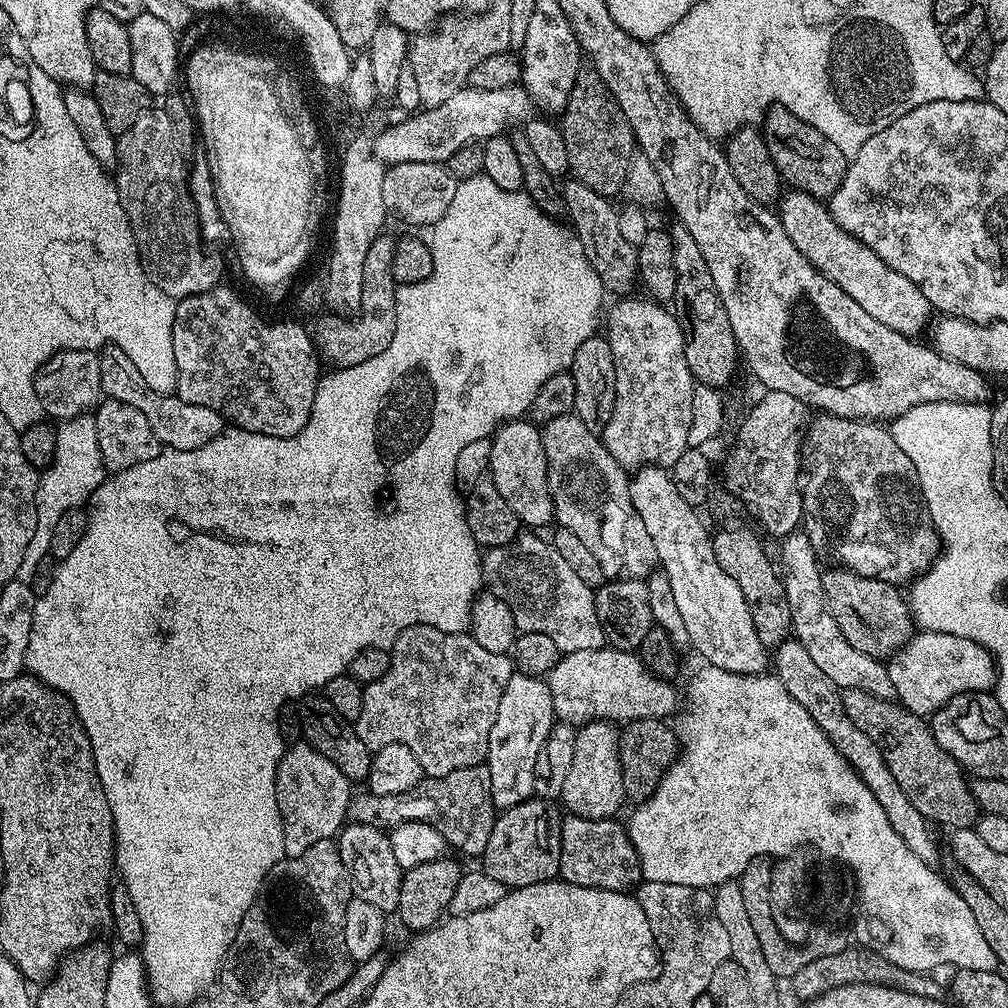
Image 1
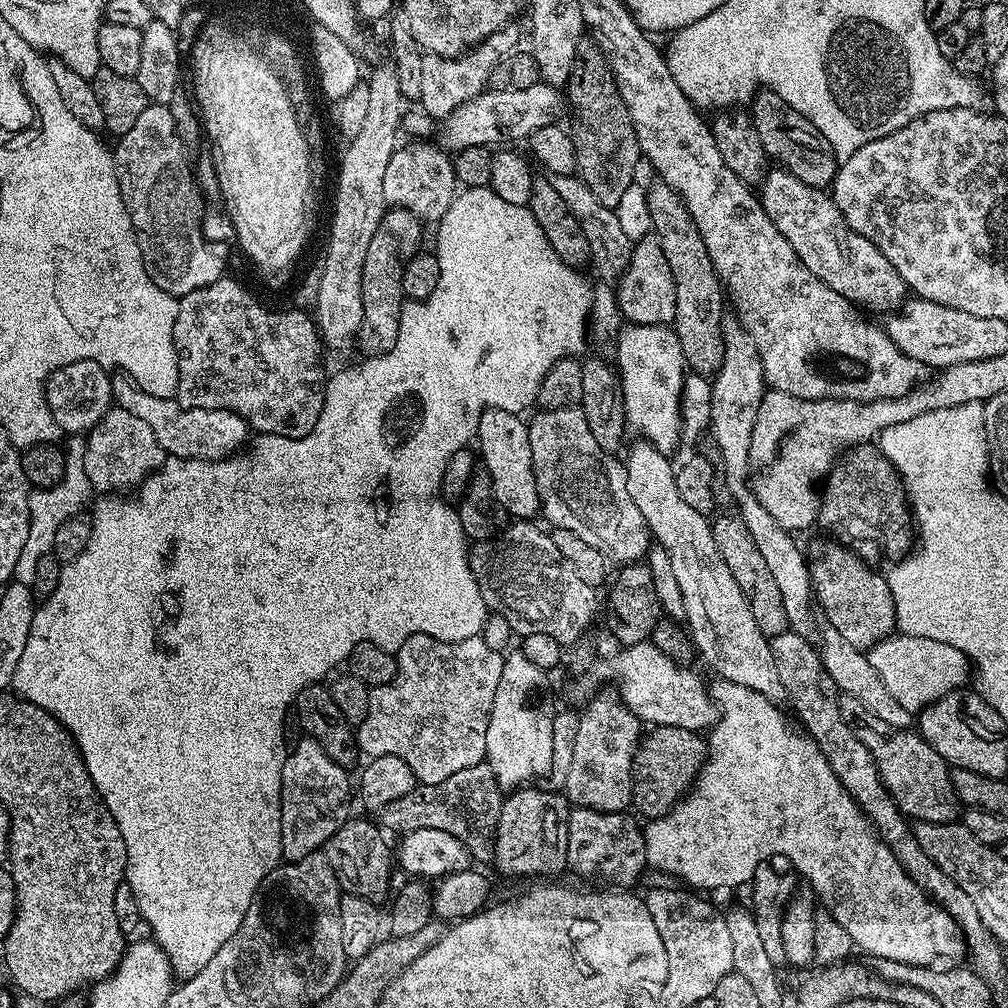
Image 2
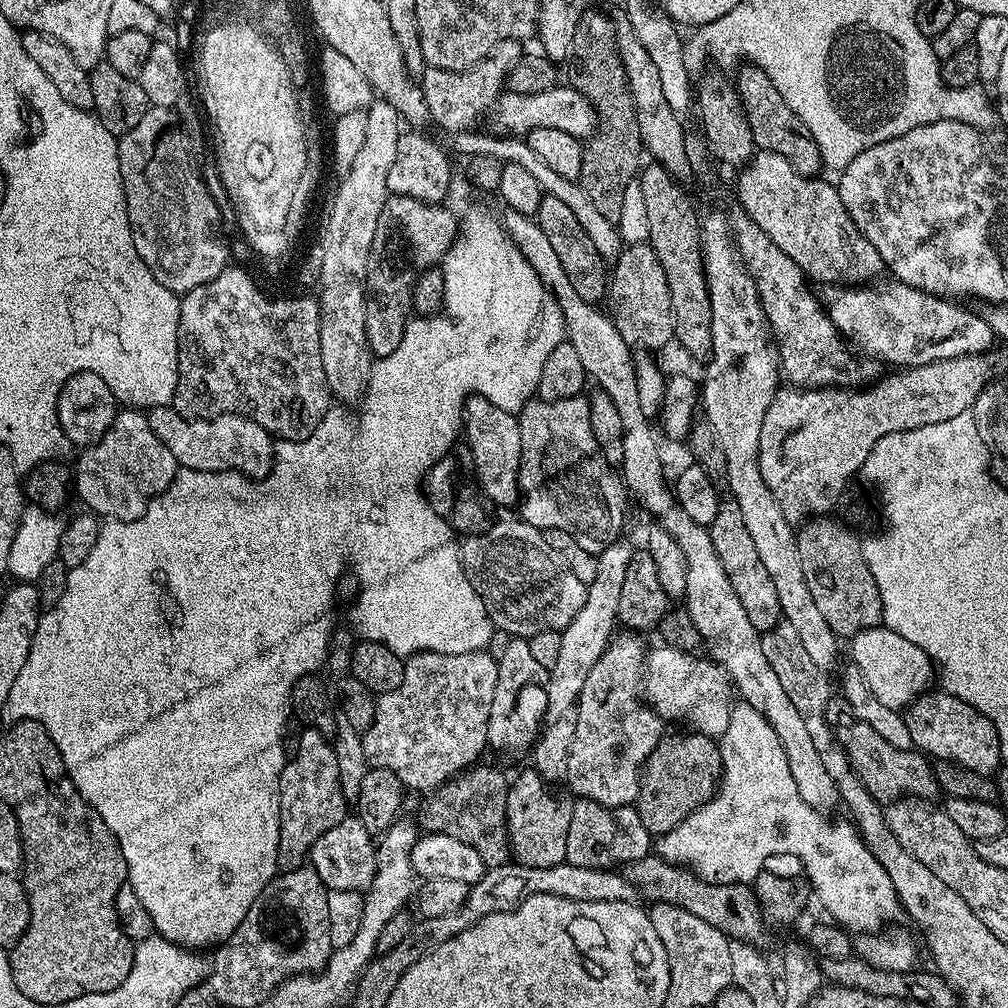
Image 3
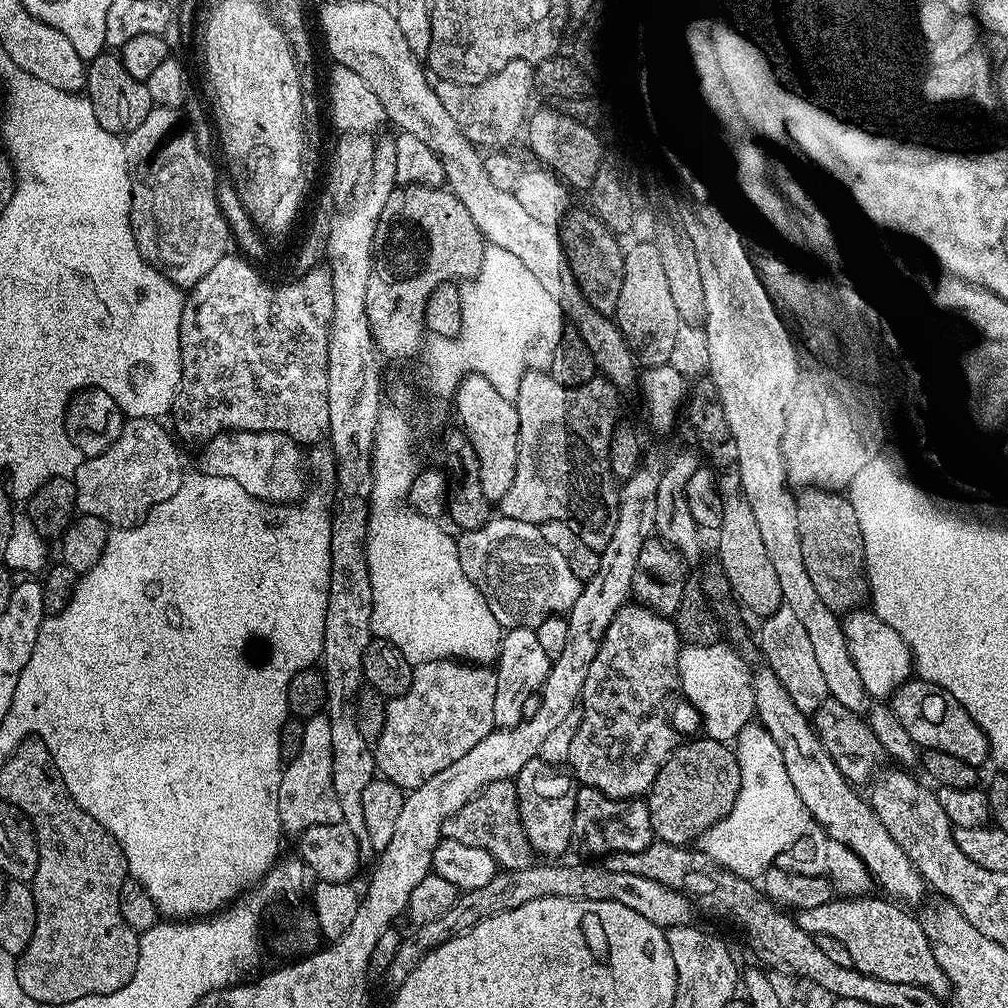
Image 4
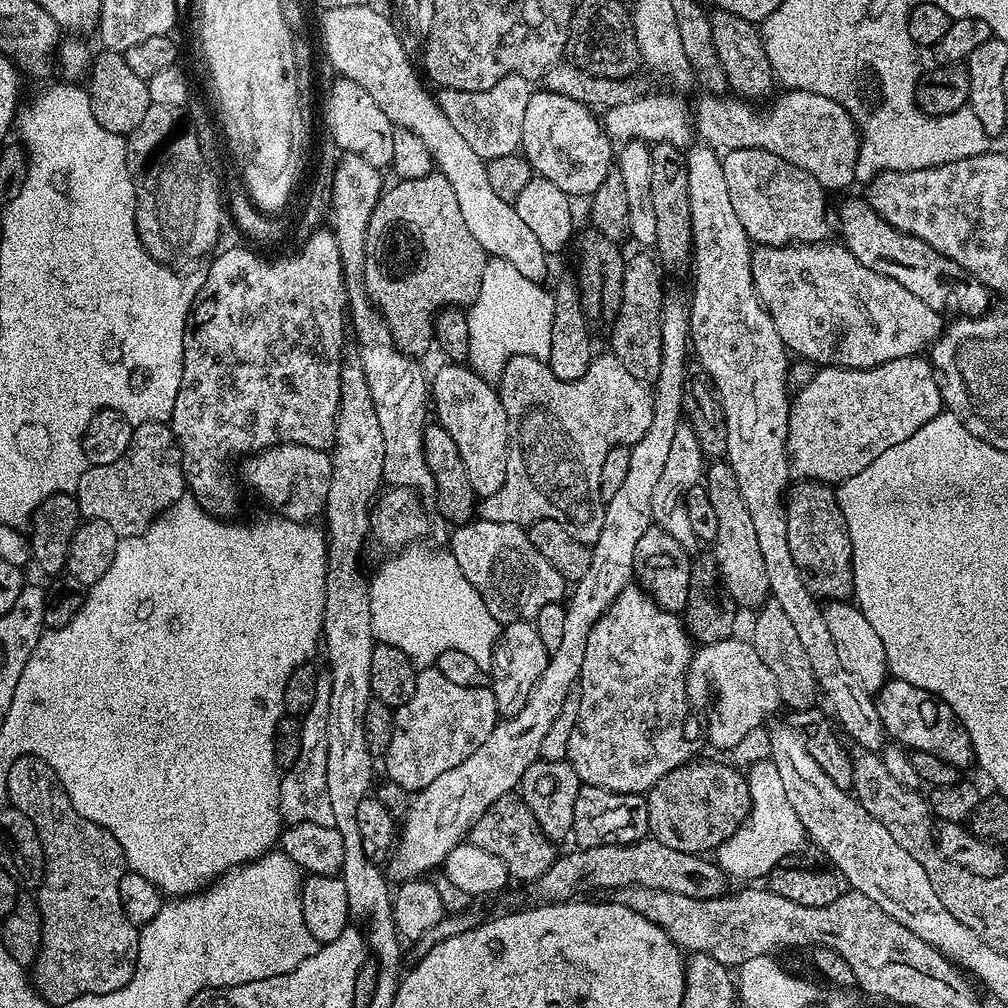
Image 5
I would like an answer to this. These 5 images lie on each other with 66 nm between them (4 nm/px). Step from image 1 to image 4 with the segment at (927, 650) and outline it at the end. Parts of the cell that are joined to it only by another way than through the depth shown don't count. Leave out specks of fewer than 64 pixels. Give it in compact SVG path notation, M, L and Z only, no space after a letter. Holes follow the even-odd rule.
M857 610L845 615L842 620L842 629L844 645L848 648L854 670L858 670L858 678L862 678L862 686L869 697L891 697L896 689L913 675L912 654L904 640L871 611Z

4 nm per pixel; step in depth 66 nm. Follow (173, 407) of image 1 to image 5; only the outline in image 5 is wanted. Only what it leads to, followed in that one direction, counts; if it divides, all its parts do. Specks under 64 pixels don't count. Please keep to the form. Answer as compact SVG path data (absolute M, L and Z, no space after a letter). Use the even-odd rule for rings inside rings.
M274 444L243 457L241 464L245 482L272 507L269 509L275 515L307 524L323 513L332 477L332 458L325 449L305 444Z

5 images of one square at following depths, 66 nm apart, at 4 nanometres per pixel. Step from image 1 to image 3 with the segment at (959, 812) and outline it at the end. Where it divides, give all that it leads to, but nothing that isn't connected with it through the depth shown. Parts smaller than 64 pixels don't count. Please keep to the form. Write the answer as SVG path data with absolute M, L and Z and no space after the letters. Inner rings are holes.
M832 695L826 706L826 722L832 727L836 741L846 750L852 767L875 800L891 802L911 798L932 802L937 799L935 796L941 795L934 764L929 757L919 750L898 750L890 746L890 742L886 742L886 738L882 738L873 727L859 720L849 708L848 701L839 695Z

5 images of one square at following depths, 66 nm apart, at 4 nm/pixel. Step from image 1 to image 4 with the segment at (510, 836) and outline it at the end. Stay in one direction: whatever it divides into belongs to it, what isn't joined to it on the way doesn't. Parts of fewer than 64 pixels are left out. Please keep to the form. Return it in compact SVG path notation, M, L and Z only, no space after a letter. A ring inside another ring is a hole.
M539 758L526 762L514 777L518 814L522 830L530 842L533 853L544 858L560 858L568 847L573 847L572 831L576 817L576 789L573 777L563 767L550 764Z

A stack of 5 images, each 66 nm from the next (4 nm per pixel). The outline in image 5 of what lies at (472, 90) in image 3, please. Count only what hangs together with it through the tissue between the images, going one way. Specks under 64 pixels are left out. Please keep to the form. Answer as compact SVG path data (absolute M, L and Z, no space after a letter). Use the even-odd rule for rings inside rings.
M507 76L494 82L494 86L485 92L456 92L453 88L440 88L438 103L454 130L458 130L475 154L487 162L513 155L520 148L522 117L526 114L526 102L533 91L533 85L526 77Z

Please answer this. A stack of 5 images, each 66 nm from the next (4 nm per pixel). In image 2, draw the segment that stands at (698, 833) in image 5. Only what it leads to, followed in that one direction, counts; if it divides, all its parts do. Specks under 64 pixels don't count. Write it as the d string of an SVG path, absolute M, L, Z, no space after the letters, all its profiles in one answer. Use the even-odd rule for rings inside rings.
M656 726L641 739L632 759L632 803L641 817L664 816L696 783L704 759L708 757L707 739L699 732L682 730L678 726Z

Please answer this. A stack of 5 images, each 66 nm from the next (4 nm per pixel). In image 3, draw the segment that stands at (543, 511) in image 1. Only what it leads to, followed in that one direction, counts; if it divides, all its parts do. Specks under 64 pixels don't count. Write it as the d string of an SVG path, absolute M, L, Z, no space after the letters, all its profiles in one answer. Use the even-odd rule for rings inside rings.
M470 396L464 404L463 435L468 435L472 447L472 464L476 467L475 483L479 491L493 505L508 508L520 500L520 459L522 458L522 434L519 419L513 413L494 406L486 396Z

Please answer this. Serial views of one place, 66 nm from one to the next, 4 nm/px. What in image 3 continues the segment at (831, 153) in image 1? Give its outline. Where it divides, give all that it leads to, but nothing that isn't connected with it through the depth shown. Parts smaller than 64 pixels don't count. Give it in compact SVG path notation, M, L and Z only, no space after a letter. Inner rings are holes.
M745 63L740 70L741 72L734 76L734 83L736 92L744 103L746 122L750 122L750 134L754 134L757 149L762 152L773 152L786 158L786 162L790 162L790 166L794 166L798 174L816 176L822 168L822 149L812 137L812 132L805 126L802 118L798 118L798 114L794 114L786 98L778 94L766 70L749 63Z

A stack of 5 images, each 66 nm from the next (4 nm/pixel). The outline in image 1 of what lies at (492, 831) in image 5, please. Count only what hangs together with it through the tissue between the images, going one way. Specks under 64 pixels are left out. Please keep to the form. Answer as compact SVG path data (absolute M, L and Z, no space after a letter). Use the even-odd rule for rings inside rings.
M475 764L462 770L454 770L445 776L434 776L420 781L414 790L406 790L406 794L386 794L379 796L367 790L362 794L353 795L348 803L348 820L354 824L369 824L375 828L391 830L398 827L402 822L426 822L444 835L445 841L452 844L460 852L465 852L468 856L483 857L486 850L486 842L490 842L490 830L494 830L494 822L498 815L498 810L492 801L492 791L490 790L490 770L484 764Z

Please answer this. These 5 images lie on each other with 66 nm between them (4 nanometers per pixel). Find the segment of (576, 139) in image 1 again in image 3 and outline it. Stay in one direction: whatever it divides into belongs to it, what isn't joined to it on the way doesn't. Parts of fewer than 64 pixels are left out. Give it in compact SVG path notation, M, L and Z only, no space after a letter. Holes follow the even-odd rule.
M592 6L585 7L582 18L578 18L578 27L574 30L574 42L570 42L570 54L566 58L568 64L567 83L578 94L585 96L596 108L598 127L583 145L582 170L580 171L580 184L582 190L589 195L590 201L603 217L616 221L622 214L622 198L626 190L633 187L638 173L642 167L642 145L640 143L640 131L636 121L636 110L631 87L628 85L628 75L622 66L620 50L616 46L616 26L613 17L599 12Z

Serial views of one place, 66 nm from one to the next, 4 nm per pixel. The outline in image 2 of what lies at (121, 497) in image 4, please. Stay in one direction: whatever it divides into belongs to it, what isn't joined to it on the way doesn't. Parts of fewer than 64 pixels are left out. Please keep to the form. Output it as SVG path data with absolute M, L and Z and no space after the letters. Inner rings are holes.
M113 406L87 435L83 470L95 491L110 494L122 492L128 486L137 487L149 473L159 469L167 457L148 422L125 408Z

